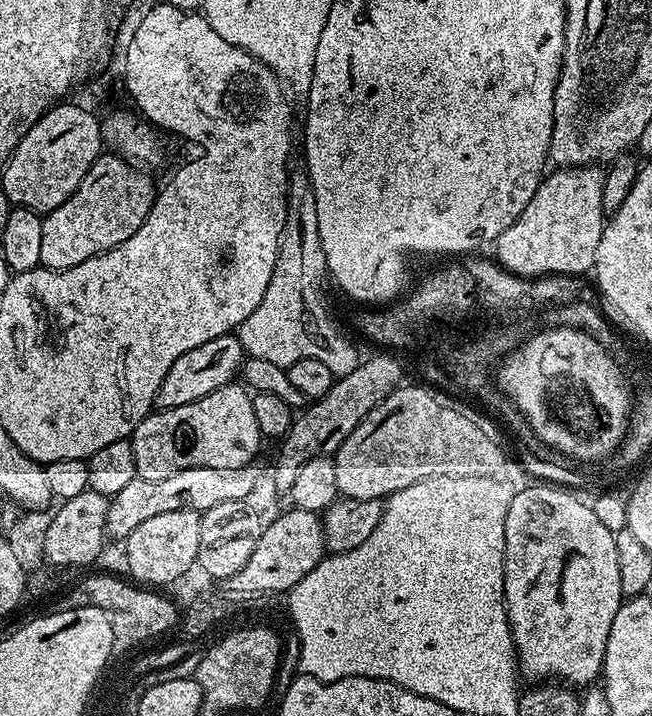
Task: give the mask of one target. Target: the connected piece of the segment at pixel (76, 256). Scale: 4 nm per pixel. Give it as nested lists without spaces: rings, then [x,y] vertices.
[[[102,154],[94,162],[94,166],[90,166],[86,178],[82,178],[78,190],[74,190],[74,194],[70,194],[70,198],[66,198],[62,206],[58,206],[43,217],[41,265],[46,268],[78,266],[78,262],[86,262],[86,258],[94,258],[126,242],[126,238],[130,238],[130,234],[134,234],[134,230],[138,230],[138,226],[146,222],[146,214],[150,214],[156,202],[158,188],[157,185],[152,185],[152,180],[147,175],[151,176],[147,171],[141,170],[137,165],[118,155]]]

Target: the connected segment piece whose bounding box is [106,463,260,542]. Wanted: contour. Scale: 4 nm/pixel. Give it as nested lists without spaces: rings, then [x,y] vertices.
[[[250,463],[238,470],[210,470],[209,468],[191,468],[178,470],[166,478],[142,478],[137,476],[108,502],[106,530],[111,539],[123,542],[137,526],[142,526],[157,514],[170,514],[170,510],[190,510],[202,513],[210,506],[218,506],[227,500],[248,500],[256,488],[256,479],[260,472],[255,463]]]

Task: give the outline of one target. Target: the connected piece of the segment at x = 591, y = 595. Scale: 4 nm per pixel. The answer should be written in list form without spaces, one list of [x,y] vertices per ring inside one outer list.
[[[544,482],[531,486],[521,492],[513,491],[510,510],[506,510],[504,605],[516,647],[518,672],[523,679],[525,676],[535,682],[592,686],[604,671],[610,622],[614,622],[614,614],[618,614],[622,603],[614,533],[598,522],[595,507],[591,503],[583,504],[576,497],[579,495]]]

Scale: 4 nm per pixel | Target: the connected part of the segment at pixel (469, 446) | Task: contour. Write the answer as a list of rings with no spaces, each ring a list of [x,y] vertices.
[[[435,387],[395,388],[358,427],[352,431],[350,438],[334,454],[336,465],[334,475],[338,477],[338,490],[344,498],[374,498],[384,500],[393,496],[414,482],[422,482],[431,476],[449,476],[450,478],[478,478],[479,476],[496,476],[504,464],[504,452],[500,444],[475,420],[475,415],[467,416],[463,407],[455,408],[453,397]]]

